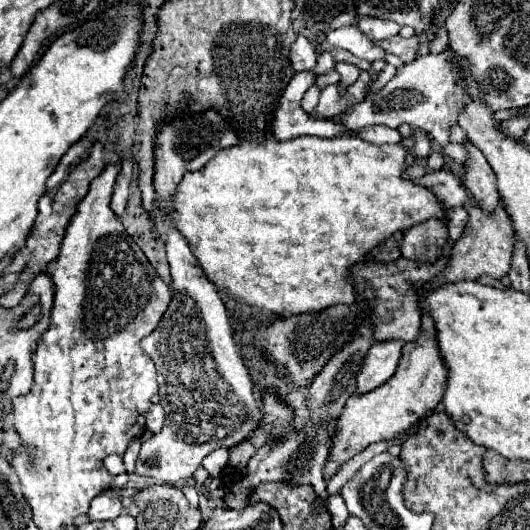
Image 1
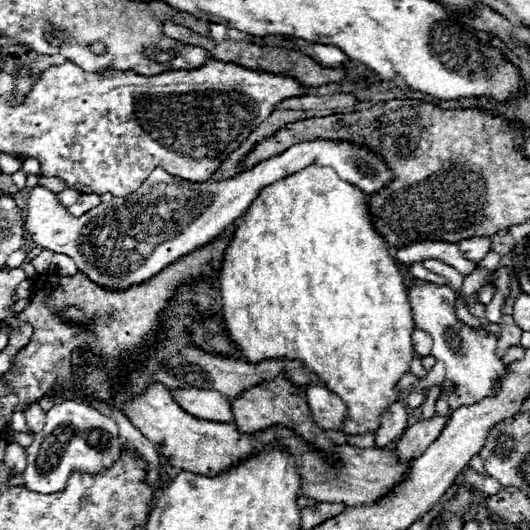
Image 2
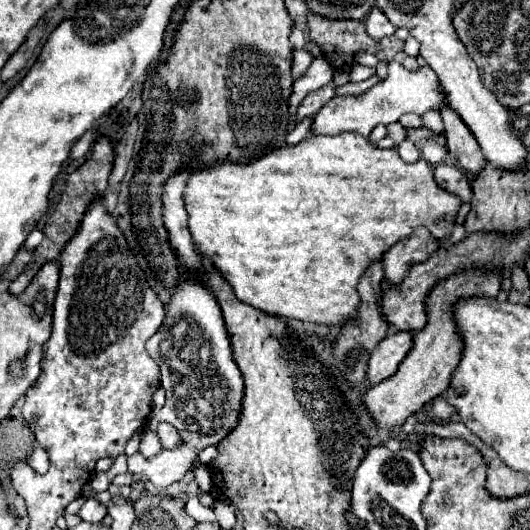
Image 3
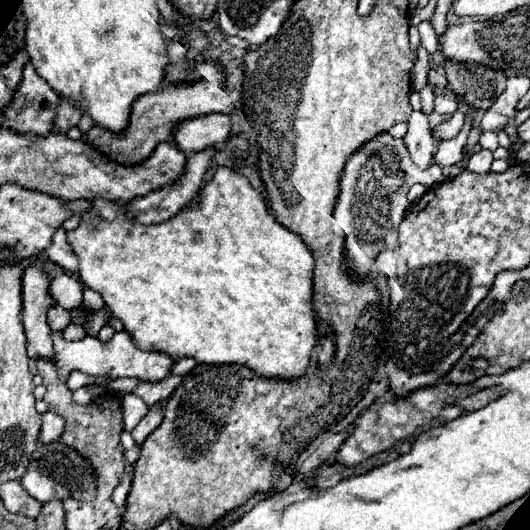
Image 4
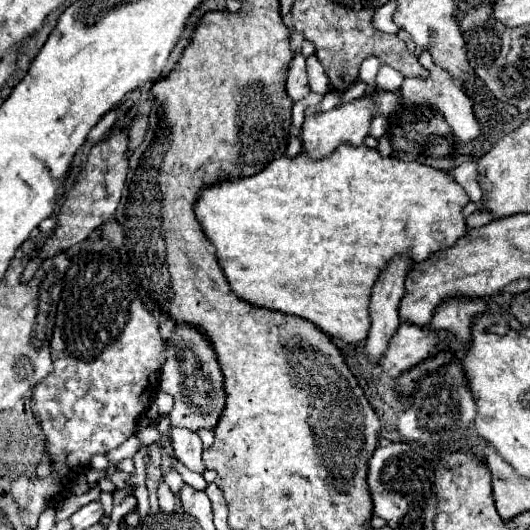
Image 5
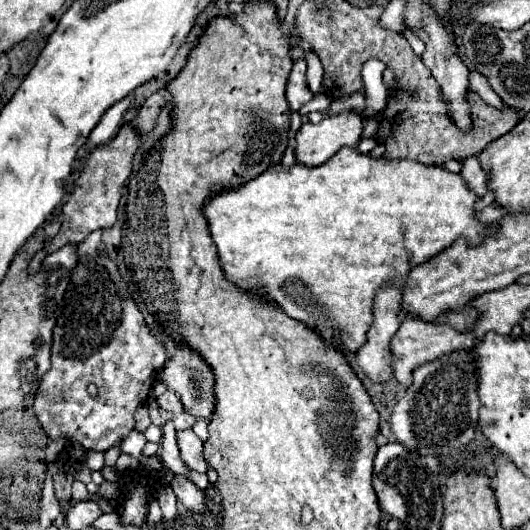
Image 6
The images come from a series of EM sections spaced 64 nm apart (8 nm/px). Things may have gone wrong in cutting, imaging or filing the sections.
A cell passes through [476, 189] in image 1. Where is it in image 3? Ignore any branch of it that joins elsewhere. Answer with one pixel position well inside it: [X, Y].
[461, 143]

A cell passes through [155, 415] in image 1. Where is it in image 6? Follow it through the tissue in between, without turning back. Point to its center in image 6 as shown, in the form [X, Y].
[192, 447]

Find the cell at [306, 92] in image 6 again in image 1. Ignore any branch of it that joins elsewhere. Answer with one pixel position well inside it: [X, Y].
[303, 56]

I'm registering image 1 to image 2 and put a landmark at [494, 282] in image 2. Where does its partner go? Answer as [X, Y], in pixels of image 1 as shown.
[341, 48]

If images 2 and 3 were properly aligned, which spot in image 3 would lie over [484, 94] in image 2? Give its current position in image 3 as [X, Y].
[157, 9]

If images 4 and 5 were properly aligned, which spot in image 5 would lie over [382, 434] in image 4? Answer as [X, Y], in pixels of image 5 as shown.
[89, 179]

